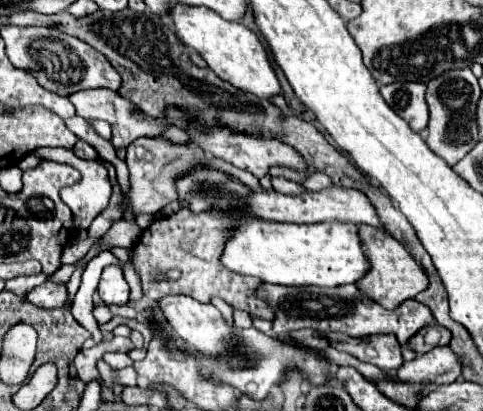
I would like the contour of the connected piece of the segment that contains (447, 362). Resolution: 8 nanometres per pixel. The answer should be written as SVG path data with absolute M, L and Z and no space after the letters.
M435 347L425 355L417 355L413 361L403 363L397 369L397 377L407 383L453 383L463 371L461 359L449 347Z

